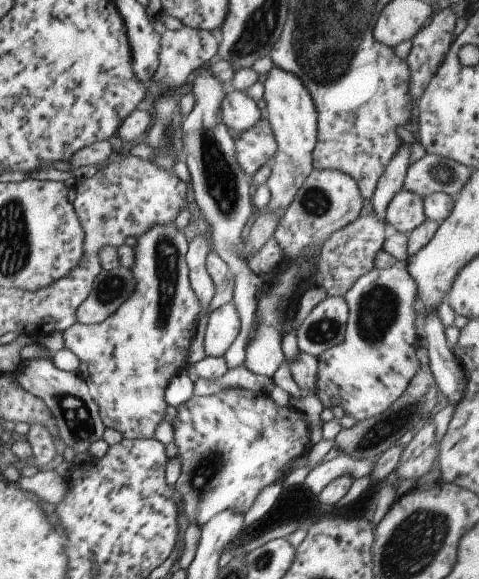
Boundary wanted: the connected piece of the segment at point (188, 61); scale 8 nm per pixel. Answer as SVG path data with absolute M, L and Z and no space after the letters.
M183 25L178 30L166 30L160 34L159 65L154 80L160 84L161 90L187 89L196 72L214 61L218 53L218 40L210 31L190 28Z

